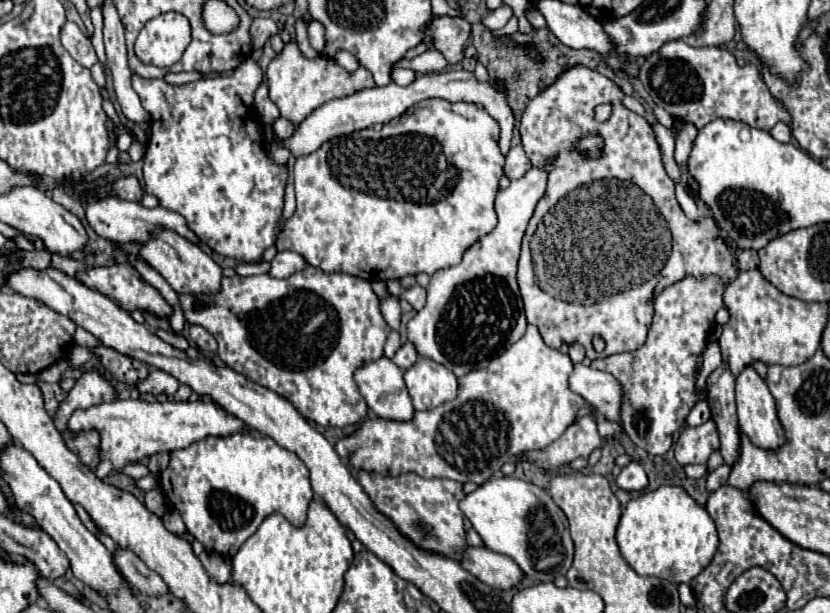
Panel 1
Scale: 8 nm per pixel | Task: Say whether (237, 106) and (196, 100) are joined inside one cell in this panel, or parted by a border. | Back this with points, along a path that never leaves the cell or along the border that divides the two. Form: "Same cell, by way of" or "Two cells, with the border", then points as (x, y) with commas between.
Same cell, by way of (205, 87)

